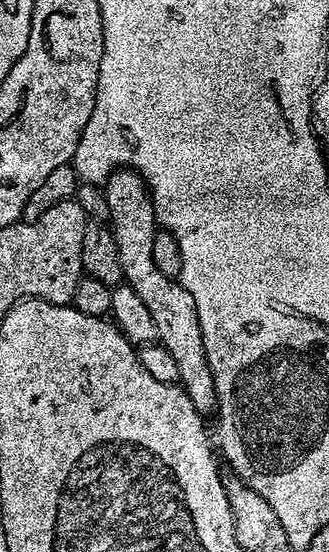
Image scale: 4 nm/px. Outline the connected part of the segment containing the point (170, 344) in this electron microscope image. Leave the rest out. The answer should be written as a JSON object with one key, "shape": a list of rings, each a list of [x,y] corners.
{"shape":[[[126,166],[111,173],[103,187],[109,207],[107,224],[113,229],[115,246],[119,246],[119,266],[123,266],[124,283],[129,284],[131,290],[135,290],[135,294],[139,294],[141,301],[147,305],[147,310],[155,321],[157,339],[165,347],[167,354],[174,356],[181,375],[180,387],[191,398],[195,410],[202,414],[212,413],[217,406],[217,391],[203,346],[198,304],[181,285],[180,279],[162,274],[159,266],[155,266],[155,257],[151,253],[155,247],[155,234],[159,231],[159,225],[157,215],[153,213],[153,198],[145,187],[145,180]]]}

